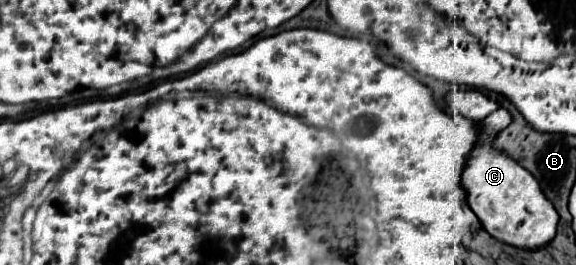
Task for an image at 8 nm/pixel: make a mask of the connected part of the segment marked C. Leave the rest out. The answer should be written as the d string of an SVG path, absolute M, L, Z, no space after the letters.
M502 108L478 122L478 140L472 150L466 154L464 168L464 188L468 192L468 204L484 224L484 228L498 240L518 246L518 248L538 248L546 246L556 236L558 212L544 196L538 180L526 170L520 168L510 156L498 152L490 146L492 138L510 124L510 114Z

